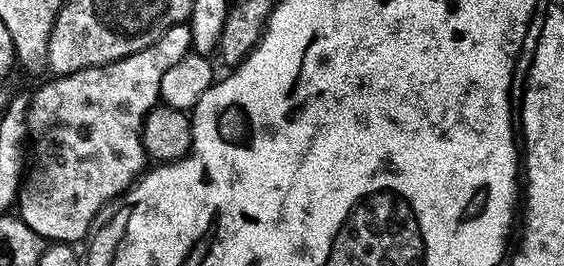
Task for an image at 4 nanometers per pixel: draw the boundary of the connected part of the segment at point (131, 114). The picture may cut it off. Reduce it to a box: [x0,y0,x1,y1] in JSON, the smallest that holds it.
[18,24,192,244]

